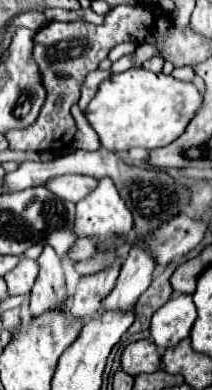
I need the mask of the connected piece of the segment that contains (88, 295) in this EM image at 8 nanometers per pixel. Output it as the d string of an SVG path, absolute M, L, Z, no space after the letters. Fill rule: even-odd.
M116 259L114 263L106 265L104 269L84 275L78 281L78 287L76 287L76 293L72 299L72 307L70 307L70 313L74 317L86 319L86 317L98 313L100 301L112 291L112 285L116 283L120 265L122 265L122 259Z

